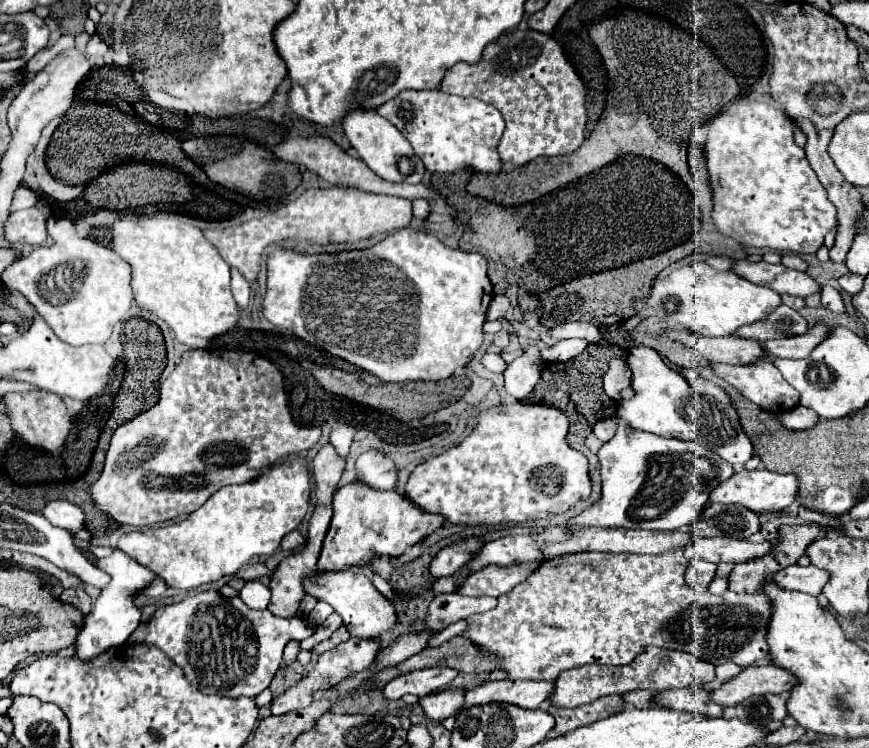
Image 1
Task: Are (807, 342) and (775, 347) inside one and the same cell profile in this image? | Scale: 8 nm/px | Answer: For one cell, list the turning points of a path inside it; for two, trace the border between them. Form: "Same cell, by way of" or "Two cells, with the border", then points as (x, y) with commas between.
Same cell, by way of (792, 351)

